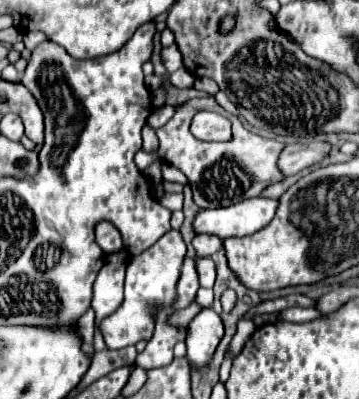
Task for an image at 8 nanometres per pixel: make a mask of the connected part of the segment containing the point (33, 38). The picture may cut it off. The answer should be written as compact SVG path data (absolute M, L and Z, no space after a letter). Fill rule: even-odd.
M28 31L28 33L25 33L23 36L24 45L30 51L45 40L46 36L41 31Z

